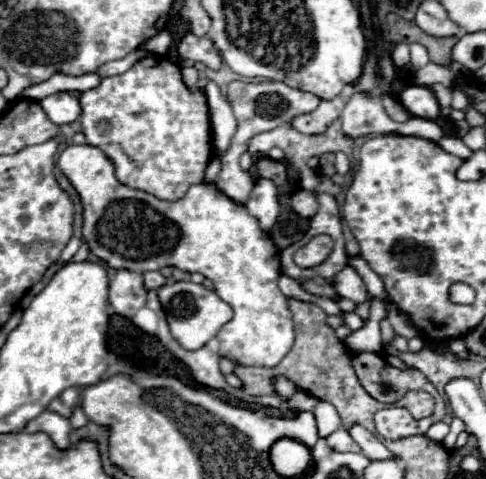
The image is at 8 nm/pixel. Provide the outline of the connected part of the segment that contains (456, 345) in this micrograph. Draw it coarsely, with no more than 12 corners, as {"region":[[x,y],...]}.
{"region":[[452,338],[450,350],[456,358],[470,360],[462,338]]}

